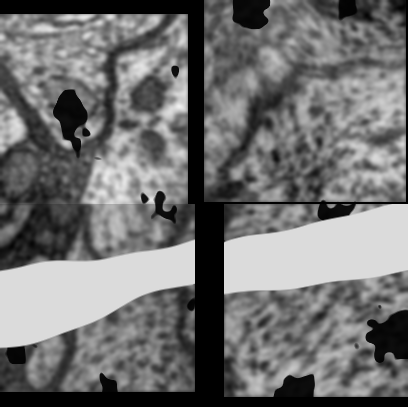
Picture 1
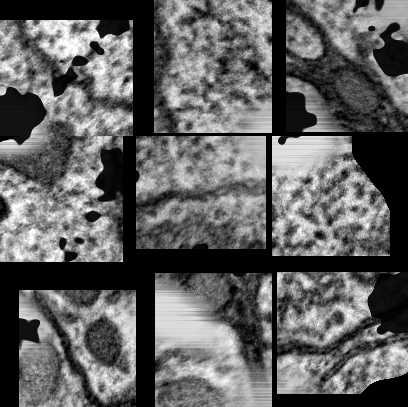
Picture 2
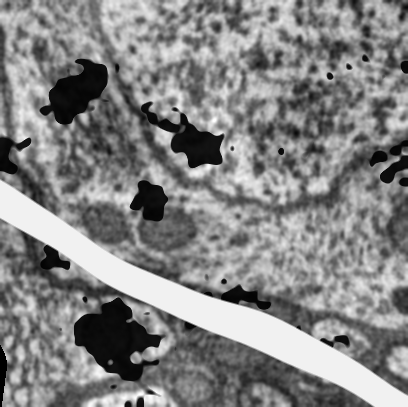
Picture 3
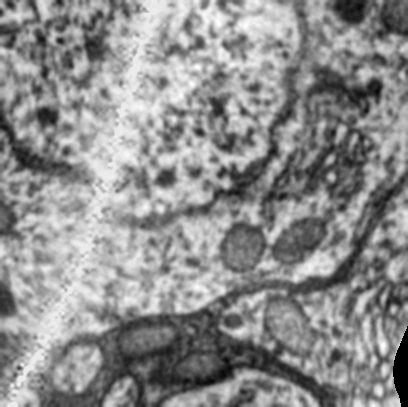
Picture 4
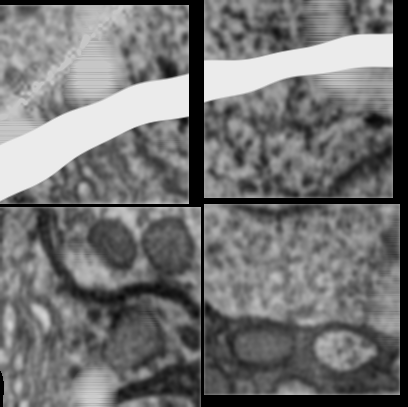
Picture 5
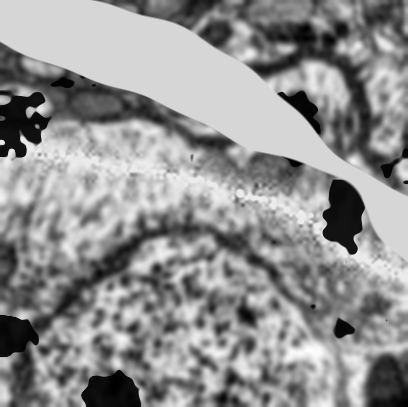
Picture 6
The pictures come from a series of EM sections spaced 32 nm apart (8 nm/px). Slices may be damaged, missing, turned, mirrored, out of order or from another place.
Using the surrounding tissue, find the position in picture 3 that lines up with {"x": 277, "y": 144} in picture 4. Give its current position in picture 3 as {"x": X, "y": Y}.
{"x": 145, "y": 132}

